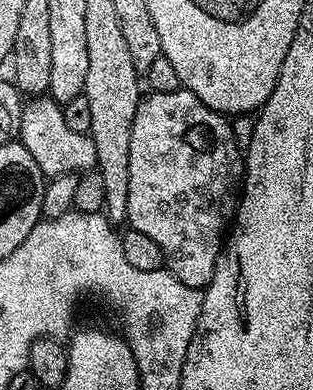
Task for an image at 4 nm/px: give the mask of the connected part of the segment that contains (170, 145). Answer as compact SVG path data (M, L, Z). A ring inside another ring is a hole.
M180 88L173 92L148 93L140 101L130 133L126 221L130 229L145 232L145 236L159 245L166 269L181 284L198 290L211 283L215 261L225 245L225 231L235 217L244 169L245 158L235 143L232 123L209 109L193 92Z

